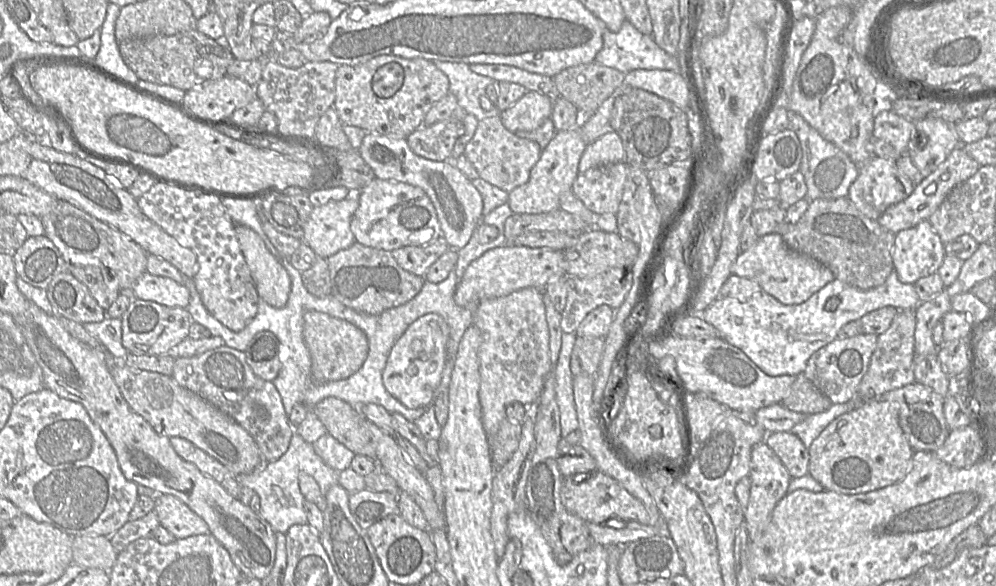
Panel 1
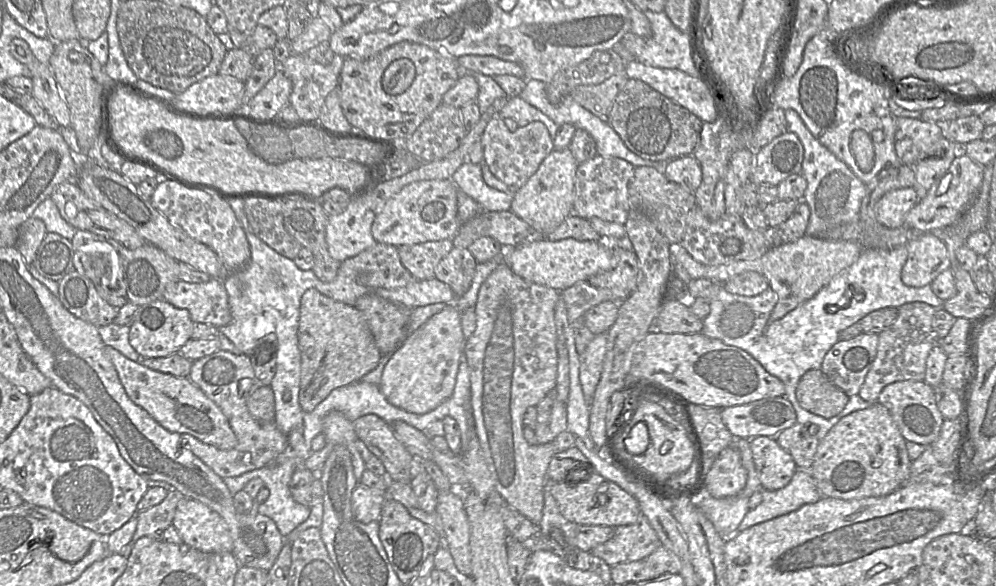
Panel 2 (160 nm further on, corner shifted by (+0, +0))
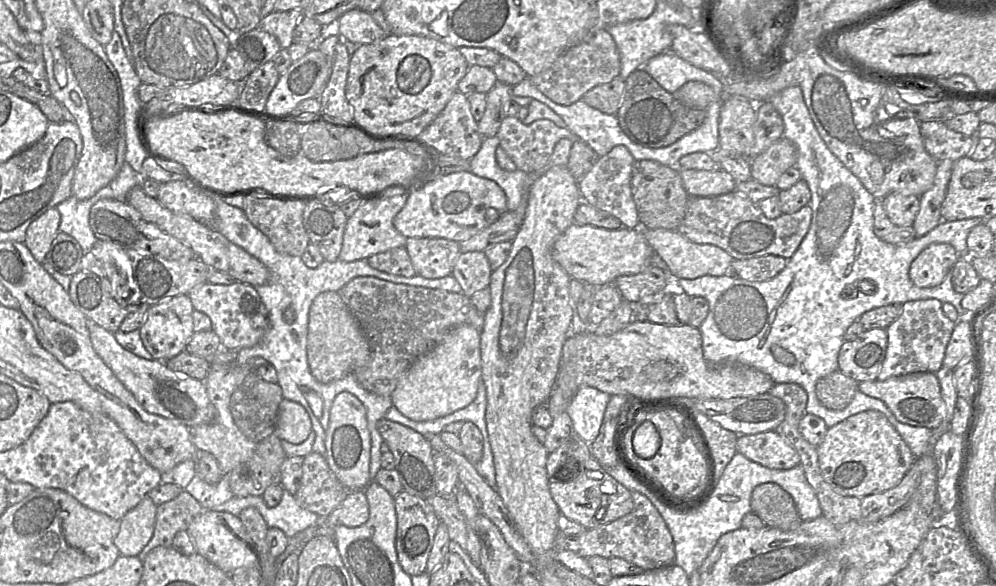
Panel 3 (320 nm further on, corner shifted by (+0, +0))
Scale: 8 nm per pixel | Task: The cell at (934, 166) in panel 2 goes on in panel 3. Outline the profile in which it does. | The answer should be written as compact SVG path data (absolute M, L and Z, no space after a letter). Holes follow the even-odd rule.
M944 159L937 162L934 183L928 191L920 196L920 209L912 225L917 237L924 236L943 221L941 206L955 161Z

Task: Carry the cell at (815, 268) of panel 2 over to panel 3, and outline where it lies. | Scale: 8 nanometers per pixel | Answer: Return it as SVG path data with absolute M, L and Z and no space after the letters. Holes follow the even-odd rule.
M642 226L639 230L643 232L654 254L664 262L666 270L672 279L693 280L705 275L723 276L730 272L734 258L719 247L693 243L676 230L652 230L644 229Z

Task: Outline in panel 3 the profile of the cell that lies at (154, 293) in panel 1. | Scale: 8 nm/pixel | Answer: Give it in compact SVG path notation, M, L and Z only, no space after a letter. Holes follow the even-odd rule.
M234 282L230 285L204 283L188 293L194 310L211 319L212 330L218 335L222 348L239 351L260 342L265 334L269 319L268 311L255 287L250 284Z

